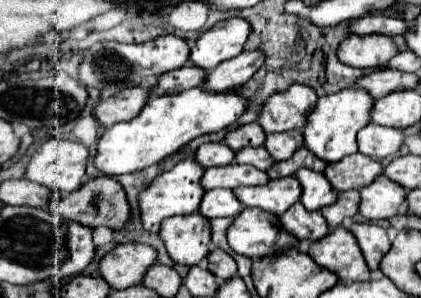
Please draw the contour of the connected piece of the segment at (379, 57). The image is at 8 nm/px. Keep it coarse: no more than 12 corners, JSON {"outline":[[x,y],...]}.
{"outline":[[349,35],[337,49],[349,67],[383,69],[397,53],[387,35]]}

